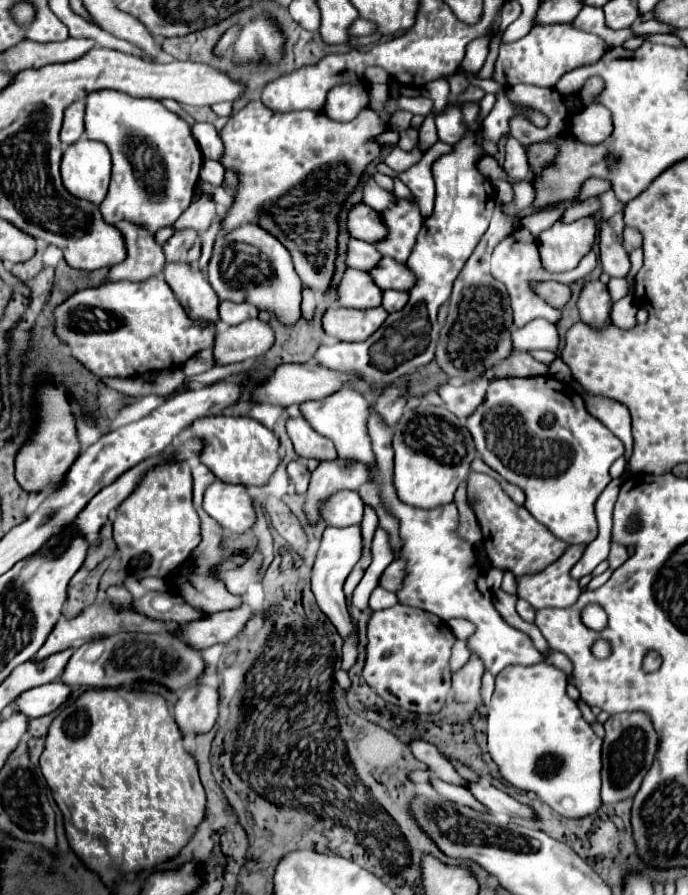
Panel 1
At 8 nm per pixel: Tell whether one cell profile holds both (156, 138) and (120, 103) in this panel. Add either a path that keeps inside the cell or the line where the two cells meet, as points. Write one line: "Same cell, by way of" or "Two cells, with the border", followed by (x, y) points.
Same cell, by way of (143, 119)

